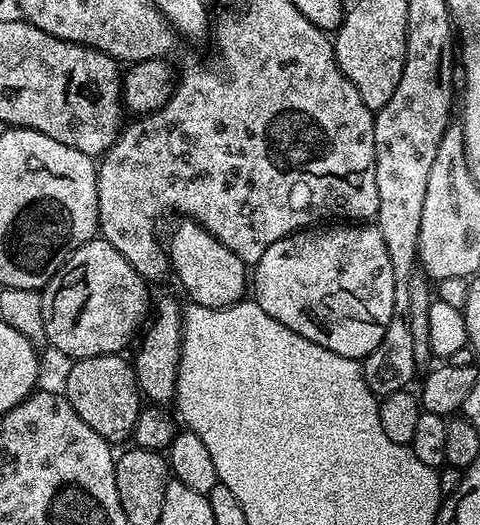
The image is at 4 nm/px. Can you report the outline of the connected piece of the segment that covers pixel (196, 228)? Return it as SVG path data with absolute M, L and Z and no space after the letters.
M177 219L172 228L172 237L168 240L168 256L172 259L172 268L184 287L184 292L191 303L201 304L207 308L228 308L239 300L245 299L250 288L250 272L218 238L209 234L197 220Z

